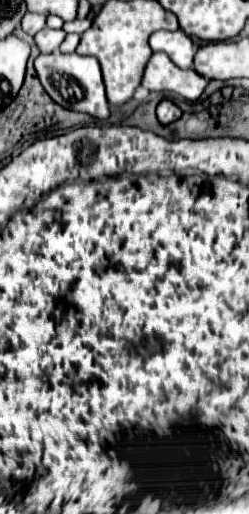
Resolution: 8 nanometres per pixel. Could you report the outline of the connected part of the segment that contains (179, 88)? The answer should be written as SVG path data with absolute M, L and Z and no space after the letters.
M153 53L141 85L149 91L171 91L187 101L197 101L207 89L207 79L195 69L179 69L165 53Z

